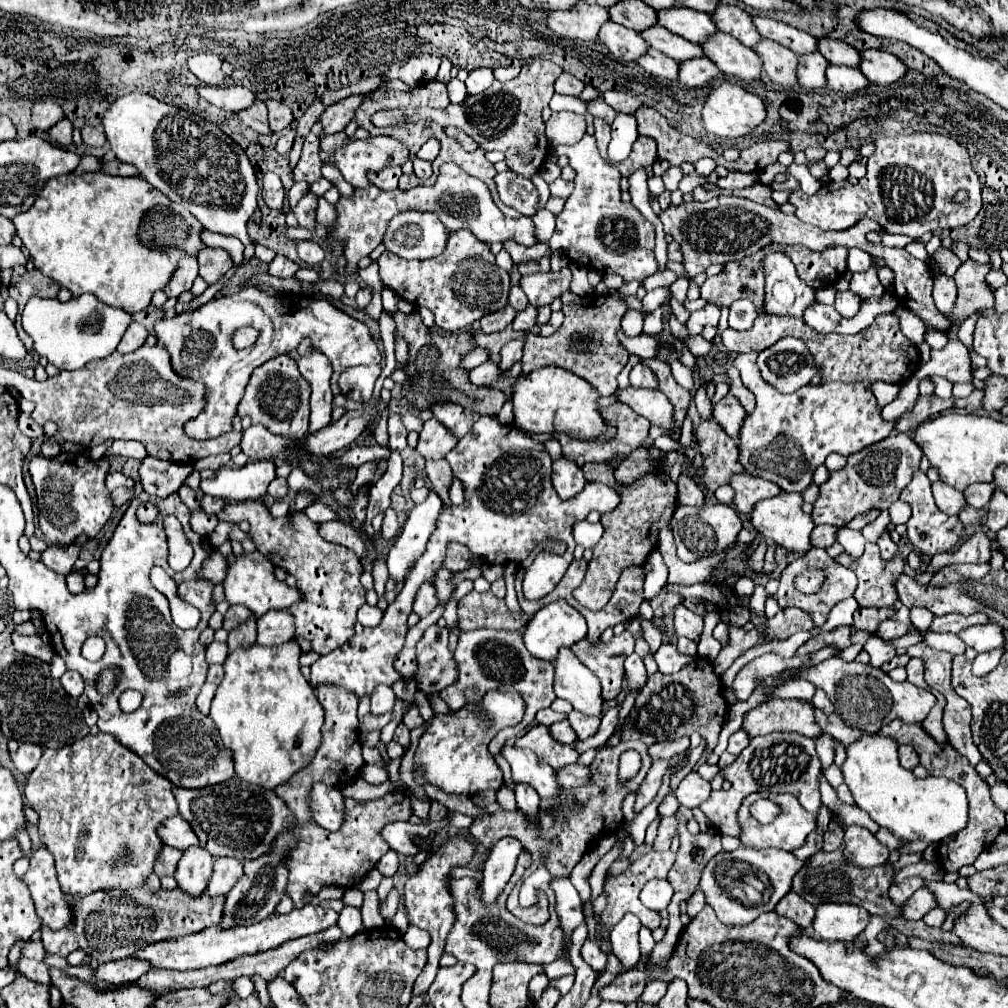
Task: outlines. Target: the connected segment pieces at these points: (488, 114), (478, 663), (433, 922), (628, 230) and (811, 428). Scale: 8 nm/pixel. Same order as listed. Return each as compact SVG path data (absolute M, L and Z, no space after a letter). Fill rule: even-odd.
M536 59L528 65L522 67L520 75L508 83L494 81L482 95L468 95L464 103L460 105L448 105L446 109L433 109L430 107L404 109L393 109L380 111L372 116L372 124L377 127L394 125L400 121L401 117L408 121L417 122L421 119L431 119L436 121L440 127L458 127L466 135L470 135L478 147L484 151L502 151L506 165L522 173L524 177L534 177L546 157L548 157L548 139L544 135L544 121L542 121L542 109L548 107L552 95L554 95L554 81L562 75L562 67L558 67L552 61L546 59ZM446 117L446 123L444 123ZM452 119L452 123L450 123Z
M474 629L474 631L460 633L454 659L458 663L458 679L456 679L456 683L448 685L446 691L440 693L440 699L450 707L450 711L458 711L460 707L464 707L470 701L480 701L482 695L490 689L520 691L522 697L526 699L526 705L528 705L526 717L518 727L510 727L510 729L502 731L502 747L514 735L518 735L522 731L528 731L534 723L534 715L540 709L550 707L550 703L556 699L556 693L554 693L554 665L550 661L534 659L526 651L526 647L522 647L520 631Z
M454 837L454 839L446 841L426 863L422 863L420 869L414 875L410 875L404 885L404 905L408 909L410 925L426 929L432 937L432 943L428 945L428 963L426 963L422 975L418 977L418 983L414 985L414 995L426 993L428 987L432 985L436 971L438 971L440 955L446 945L446 935L454 923L454 901L450 899L450 893L448 893L448 873L454 867L466 865L472 859L472 855L474 855L474 843L464 841L462 837Z
M584 135L576 145L558 145L556 151L570 159L570 167L576 171L576 187L562 213L556 217L556 231L548 245L562 251L572 263L580 263L584 267L592 265L602 273L616 273L624 283L642 283L648 275L654 275L658 269L654 259L654 227L632 203L622 203L622 175L598 155L596 139L592 135Z
M740 353L732 359L732 365L740 371L742 383L756 395L756 409L746 417L738 441L746 473L770 479L776 485L778 475L786 475L784 491L806 491L812 485L816 467L822 465L830 453L846 457L892 433L894 423L882 421L872 391L844 383L820 383L784 395L766 385L760 377L756 357L756 353Z

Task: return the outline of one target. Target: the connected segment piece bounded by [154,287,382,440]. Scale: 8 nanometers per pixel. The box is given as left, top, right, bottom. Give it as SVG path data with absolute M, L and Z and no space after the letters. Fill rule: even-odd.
M258 287L242 289L230 297L212 299L196 311L184 311L172 319L160 319L154 325L158 345L170 353L172 369L186 379L200 381L206 387L206 405L202 413L184 425L184 432L191 438L211 439L232 431L236 407L244 395L244 387L254 367L264 361L296 351L302 339L310 339L312 347L322 351L332 363L332 393L338 395L338 375L352 365L380 363L380 351L368 327L336 309L328 299L308 295L268 295ZM240 327L258 329L258 339L246 349L236 349L232 335Z

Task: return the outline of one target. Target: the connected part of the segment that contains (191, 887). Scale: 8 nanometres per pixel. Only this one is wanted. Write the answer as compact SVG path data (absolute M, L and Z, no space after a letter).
M190 847L186 853L182 853L174 879L178 881L178 887L182 891L190 895L200 895L202 891L206 891L210 875L212 875L212 855L202 847Z

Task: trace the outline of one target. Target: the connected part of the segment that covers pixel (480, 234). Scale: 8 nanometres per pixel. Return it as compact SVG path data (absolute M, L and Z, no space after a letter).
M446 163L440 167L440 175L436 179L434 185L420 185L414 187L412 191L384 191L378 187L368 187L368 189L356 189L354 197L340 197L340 201L336 203L336 211L338 211L338 219L336 219L336 237L342 239L346 243L346 272L348 275L356 275L358 273L358 261L368 255L370 251L374 251L386 229L388 223L404 213L404 211L430 211L436 213L438 219L442 219L442 223L446 225L446 229L450 233L460 231L460 229L470 229L478 241L482 243L504 243L508 239L520 243L520 245L534 245L536 237L534 237L534 223L530 217L520 217L520 219L510 219L506 215L502 215L502 211L498 209L498 205L492 201L492 195L488 191L488 185L482 183L480 179L468 175L466 171L462 171L460 167L456 167L454 163Z

